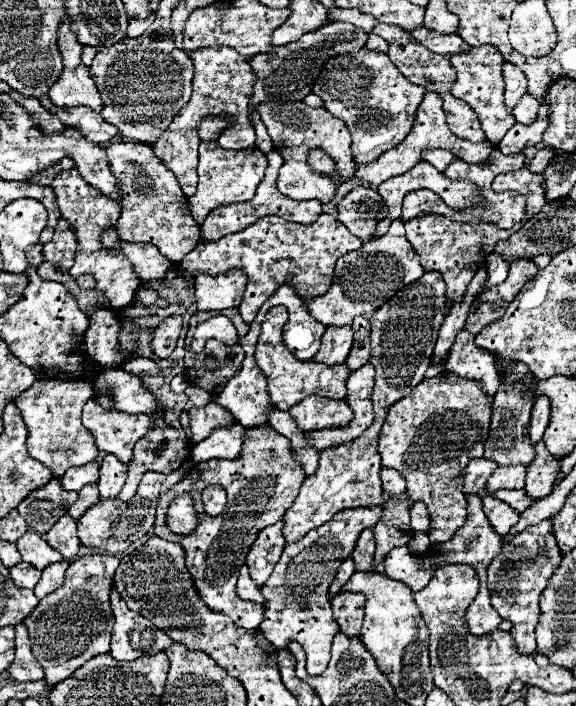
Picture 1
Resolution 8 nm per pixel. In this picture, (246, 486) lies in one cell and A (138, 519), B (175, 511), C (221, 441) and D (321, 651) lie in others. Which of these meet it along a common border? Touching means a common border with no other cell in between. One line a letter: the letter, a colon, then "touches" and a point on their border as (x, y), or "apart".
A: touches (165, 491)
B: touches (195, 515)
C: touches (226, 458)
D: touches (263, 615)

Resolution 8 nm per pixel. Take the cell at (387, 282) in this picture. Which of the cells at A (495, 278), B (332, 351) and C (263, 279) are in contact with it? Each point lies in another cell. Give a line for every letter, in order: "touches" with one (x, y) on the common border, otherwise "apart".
A: apart
B: touches (338, 326)
C: touches (333, 273)

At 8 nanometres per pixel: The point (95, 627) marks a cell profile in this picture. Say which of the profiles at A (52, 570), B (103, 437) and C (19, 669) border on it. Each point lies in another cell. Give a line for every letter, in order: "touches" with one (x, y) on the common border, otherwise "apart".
A: touches (60, 586)
B: apart
C: touches (31, 650)

